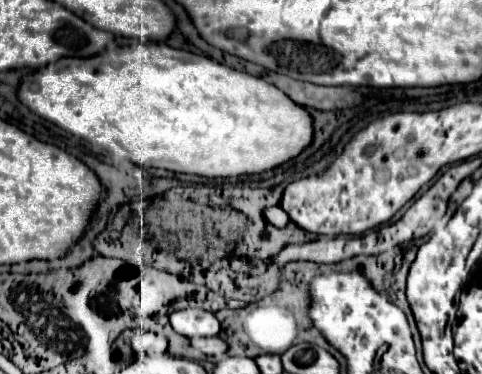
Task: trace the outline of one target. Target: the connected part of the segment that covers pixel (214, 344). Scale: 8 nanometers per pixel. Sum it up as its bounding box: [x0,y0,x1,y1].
[188,332,226,358]

